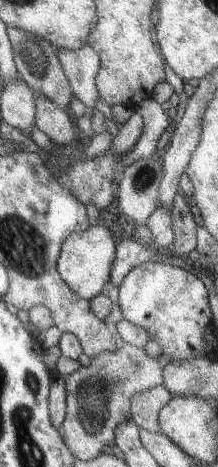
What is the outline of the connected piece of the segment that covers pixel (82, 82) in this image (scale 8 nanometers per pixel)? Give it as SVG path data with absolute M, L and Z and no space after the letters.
M91 46L59 52L59 61L67 78L71 80L74 96L87 107L94 108L101 99L96 88L96 77L100 70L99 54Z

